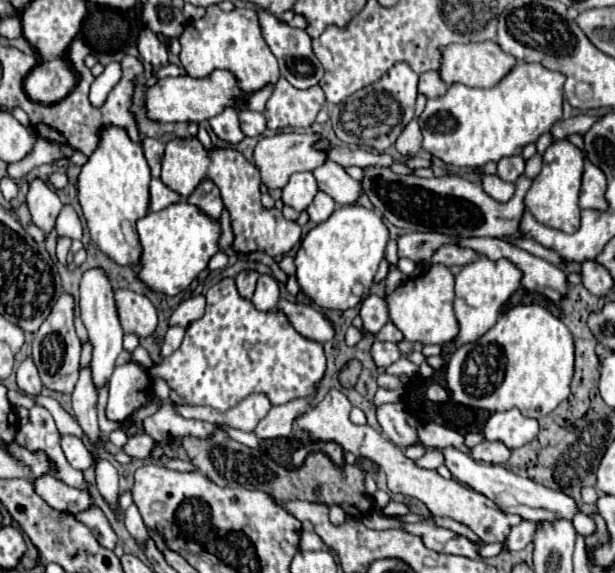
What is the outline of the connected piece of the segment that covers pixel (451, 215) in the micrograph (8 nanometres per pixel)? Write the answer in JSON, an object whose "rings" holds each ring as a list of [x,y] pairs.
{"rings":[[[367,167],[367,175],[361,183],[363,187],[367,187],[365,195],[371,199],[375,209],[395,227],[407,231],[439,231],[451,237],[523,237],[523,197],[531,185],[531,179],[525,175],[517,179],[517,191],[507,203],[495,201],[483,191],[483,187],[455,175],[419,179],[413,175],[395,175],[387,167]]]}

